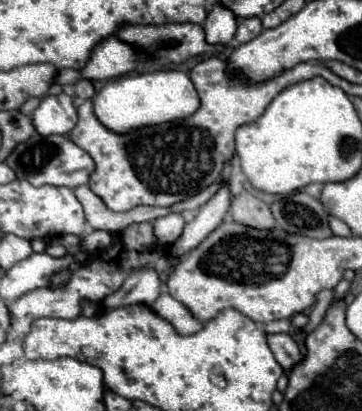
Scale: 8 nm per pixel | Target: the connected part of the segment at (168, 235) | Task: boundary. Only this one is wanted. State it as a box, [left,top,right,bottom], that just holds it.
[152,213,184,245]

